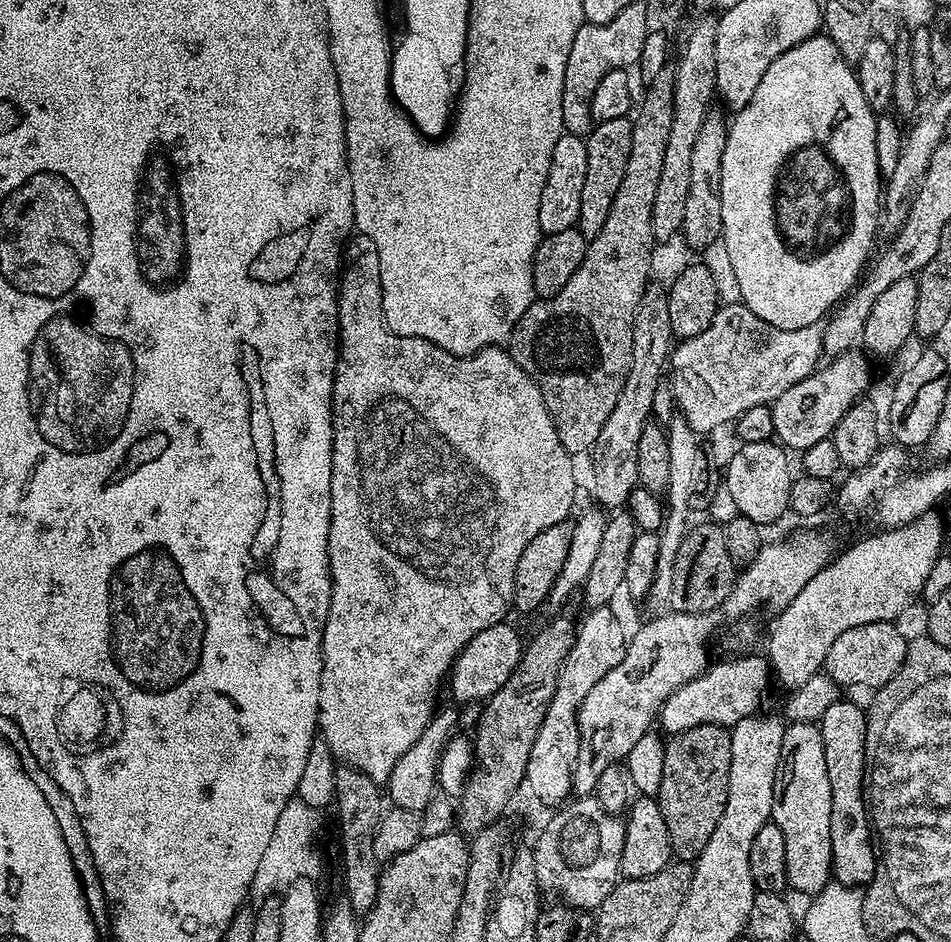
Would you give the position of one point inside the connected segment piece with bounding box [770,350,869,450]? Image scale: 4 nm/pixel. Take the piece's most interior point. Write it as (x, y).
(808, 412)

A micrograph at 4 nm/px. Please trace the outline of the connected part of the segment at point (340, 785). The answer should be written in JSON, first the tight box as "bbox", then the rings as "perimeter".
{"bbox":[335,767,386,914],"perimeter":[[[337,767],[335,808],[336,820],[340,823],[340,864],[344,867],[342,892],[348,898],[355,913],[366,914],[372,909],[374,898],[378,896],[382,871],[382,861],[374,854],[374,834],[380,825],[380,817],[386,811],[381,785],[366,778],[366,774],[362,774],[357,768]]]}

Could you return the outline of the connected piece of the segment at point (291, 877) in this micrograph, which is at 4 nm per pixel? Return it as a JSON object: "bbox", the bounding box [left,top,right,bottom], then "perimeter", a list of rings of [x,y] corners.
{"bbox":[248,796,320,909],"perimeter":[[[295,796],[288,800],[286,807],[278,816],[278,823],[274,828],[273,837],[258,862],[257,873],[251,882],[248,892],[248,902],[253,909],[260,908],[266,898],[277,895],[286,888],[290,882],[296,882],[299,878],[314,878],[320,870],[320,860],[314,853],[314,838],[318,830],[319,809]]]}

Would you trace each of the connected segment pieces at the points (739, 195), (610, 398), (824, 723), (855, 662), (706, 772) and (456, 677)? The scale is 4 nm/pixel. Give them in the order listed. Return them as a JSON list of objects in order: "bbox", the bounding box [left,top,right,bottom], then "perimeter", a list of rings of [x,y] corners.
[{"bbox":[721,34,882,330],"perimeter":[[[817,34],[770,62],[770,70],[762,74],[762,82],[758,82],[754,98],[746,102],[742,111],[735,113],[733,120],[736,121],[728,124],[721,168],[722,239],[726,254],[730,254],[730,263],[734,265],[734,275],[738,278],[741,301],[763,321],[770,322],[781,330],[796,330],[798,327],[821,323],[856,287],[869,263],[868,255],[872,252],[872,243],[876,240],[882,213],[882,177],[876,149],[876,117],[877,113],[873,112],[862,94],[862,86],[858,86],[853,65],[842,59],[838,54],[838,46],[834,46],[828,35]]]},{"bbox":[510,67,675,454],"perimeter":[[[675,67],[663,68],[658,73],[658,78],[647,81],[645,88],[648,89],[645,90],[641,100],[639,97],[638,107],[631,117],[630,162],[626,162],[626,174],[622,174],[622,186],[618,186],[618,194],[614,194],[614,202],[610,205],[610,218],[606,218],[602,230],[598,230],[596,237],[588,242],[586,258],[582,258],[582,266],[578,266],[578,270],[574,270],[570,282],[566,282],[566,286],[562,286],[562,290],[558,290],[558,294],[545,300],[539,298],[533,300],[531,306],[526,310],[526,314],[522,314],[522,318],[518,318],[510,337],[510,345],[512,344],[510,354],[514,358],[514,362],[518,362],[518,366],[522,366],[524,373],[540,387],[540,393],[546,402],[546,410],[554,422],[554,430],[558,430],[558,442],[562,442],[562,446],[570,454],[576,451],[586,451],[595,446],[598,434],[602,434],[602,426],[606,426],[606,418],[610,418],[610,410],[614,410],[614,405],[618,402],[618,394],[622,394],[622,385],[626,382],[626,374],[630,374],[630,354],[634,354],[634,314],[638,314],[638,302],[642,302],[642,294],[648,289],[651,277],[652,249],[658,243],[654,238],[654,230],[650,230],[650,214],[654,214],[654,194],[658,191],[658,181],[662,175],[662,162],[666,155],[666,142],[670,139],[670,126],[674,122],[675,73]]]},{"bbox":[818,698,878,886],"perimeter":[[[837,698],[822,714],[818,727],[822,746],[826,750],[826,775],[830,778],[830,846],[832,875],[835,883],[868,886],[876,879],[878,852],[874,847],[874,829],[870,823],[870,808],[866,803],[865,709],[852,700]]]},{"bbox":[823,620,909,688],"perimeter":[[[883,620],[870,622],[866,626],[854,626],[854,630],[846,630],[846,634],[838,634],[834,638],[834,646],[830,646],[830,654],[826,654],[823,671],[837,686],[844,684],[848,688],[880,688],[904,665],[909,637],[903,636],[896,629],[895,623]]]},{"bbox":[656,724,732,862],"perimeter":[[[702,724],[673,735],[665,743],[665,762],[662,769],[661,789],[656,794],[660,802],[662,818],[666,818],[666,830],[670,834],[672,855],[680,862],[694,862],[706,850],[706,842],[710,842],[710,834],[714,834],[714,826],[718,826],[718,818],[726,810],[726,798],[730,786],[730,746],[732,733],[722,725]]]},{"bbox":[450,622,522,706],"perimeter":[[[501,622],[474,634],[470,642],[458,654],[452,663],[450,684],[452,680],[452,696],[460,706],[471,705],[473,702],[487,701],[489,696],[501,688],[514,674],[514,666],[518,666],[522,651],[522,639],[508,622]]]}]

